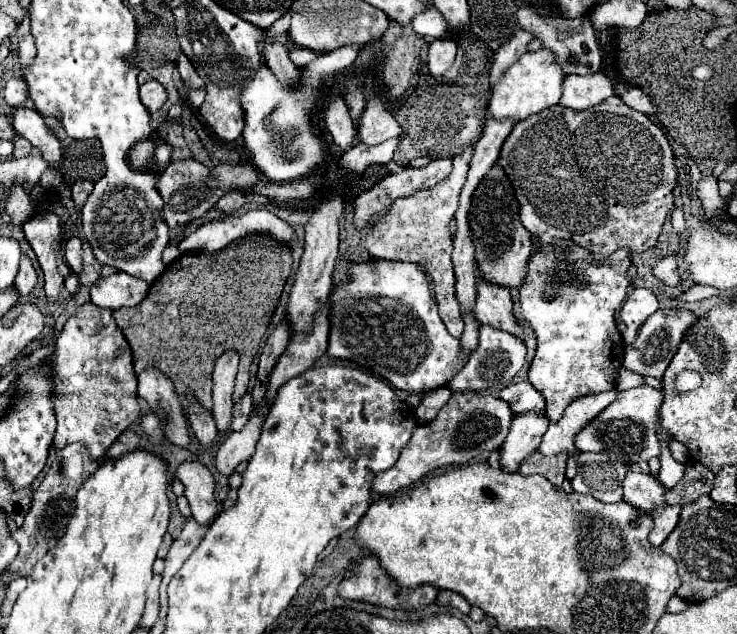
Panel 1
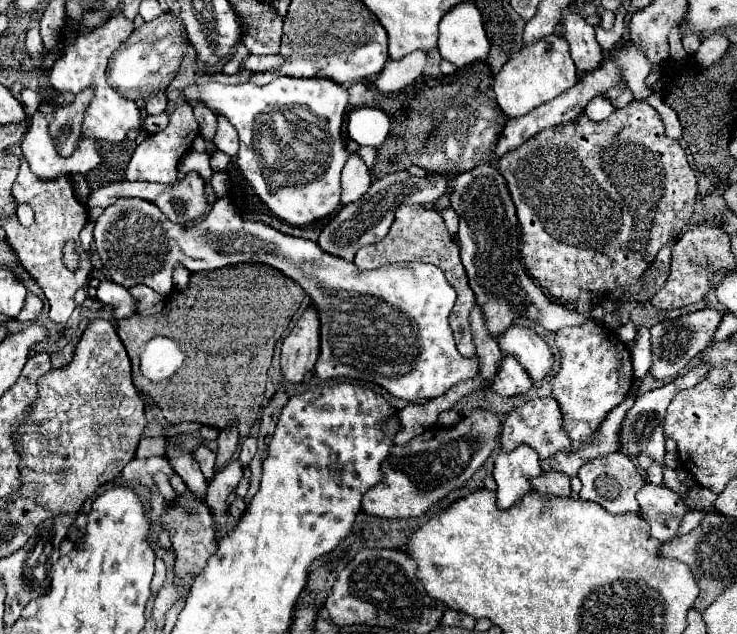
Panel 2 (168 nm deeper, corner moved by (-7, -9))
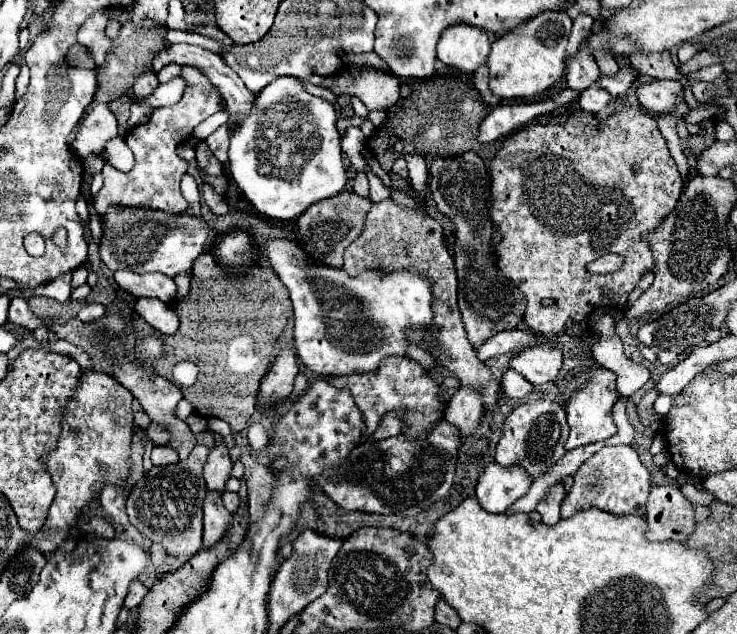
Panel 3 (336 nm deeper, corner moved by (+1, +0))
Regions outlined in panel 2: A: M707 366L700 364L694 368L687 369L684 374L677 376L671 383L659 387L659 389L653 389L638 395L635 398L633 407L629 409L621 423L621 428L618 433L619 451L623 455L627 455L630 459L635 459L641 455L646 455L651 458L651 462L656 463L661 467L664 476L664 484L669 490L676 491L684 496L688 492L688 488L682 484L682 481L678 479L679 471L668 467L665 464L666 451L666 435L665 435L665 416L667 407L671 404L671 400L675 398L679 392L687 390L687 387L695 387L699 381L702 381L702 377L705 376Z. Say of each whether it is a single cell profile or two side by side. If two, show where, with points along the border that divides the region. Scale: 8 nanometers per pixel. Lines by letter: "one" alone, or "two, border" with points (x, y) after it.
A: one

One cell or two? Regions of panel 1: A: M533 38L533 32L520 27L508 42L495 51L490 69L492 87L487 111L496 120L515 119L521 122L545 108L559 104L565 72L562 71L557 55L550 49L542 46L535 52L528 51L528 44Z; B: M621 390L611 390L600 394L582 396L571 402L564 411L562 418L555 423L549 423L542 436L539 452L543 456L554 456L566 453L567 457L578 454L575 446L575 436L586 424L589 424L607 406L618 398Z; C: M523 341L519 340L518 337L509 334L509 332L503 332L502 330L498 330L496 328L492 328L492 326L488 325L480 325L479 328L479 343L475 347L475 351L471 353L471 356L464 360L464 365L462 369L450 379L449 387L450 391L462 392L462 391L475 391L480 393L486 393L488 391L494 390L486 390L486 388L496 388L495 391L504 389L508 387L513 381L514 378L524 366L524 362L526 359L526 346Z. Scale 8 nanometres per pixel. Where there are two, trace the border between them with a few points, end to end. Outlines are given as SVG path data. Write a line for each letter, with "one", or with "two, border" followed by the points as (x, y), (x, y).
A: two, border (527, 51), (514, 61), (492, 86)
B: one
C: one

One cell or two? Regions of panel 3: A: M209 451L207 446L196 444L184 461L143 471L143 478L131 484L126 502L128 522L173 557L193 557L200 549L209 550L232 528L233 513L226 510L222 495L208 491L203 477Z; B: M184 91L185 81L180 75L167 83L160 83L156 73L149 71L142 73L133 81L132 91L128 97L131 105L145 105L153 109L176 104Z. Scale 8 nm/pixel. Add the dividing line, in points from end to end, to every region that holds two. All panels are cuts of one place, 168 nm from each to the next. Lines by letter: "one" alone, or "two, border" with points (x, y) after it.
A: two, border (208, 491), (202, 504), (202, 548)
B: two, border (159, 82), (149, 95), (138, 97), (131, 94)

